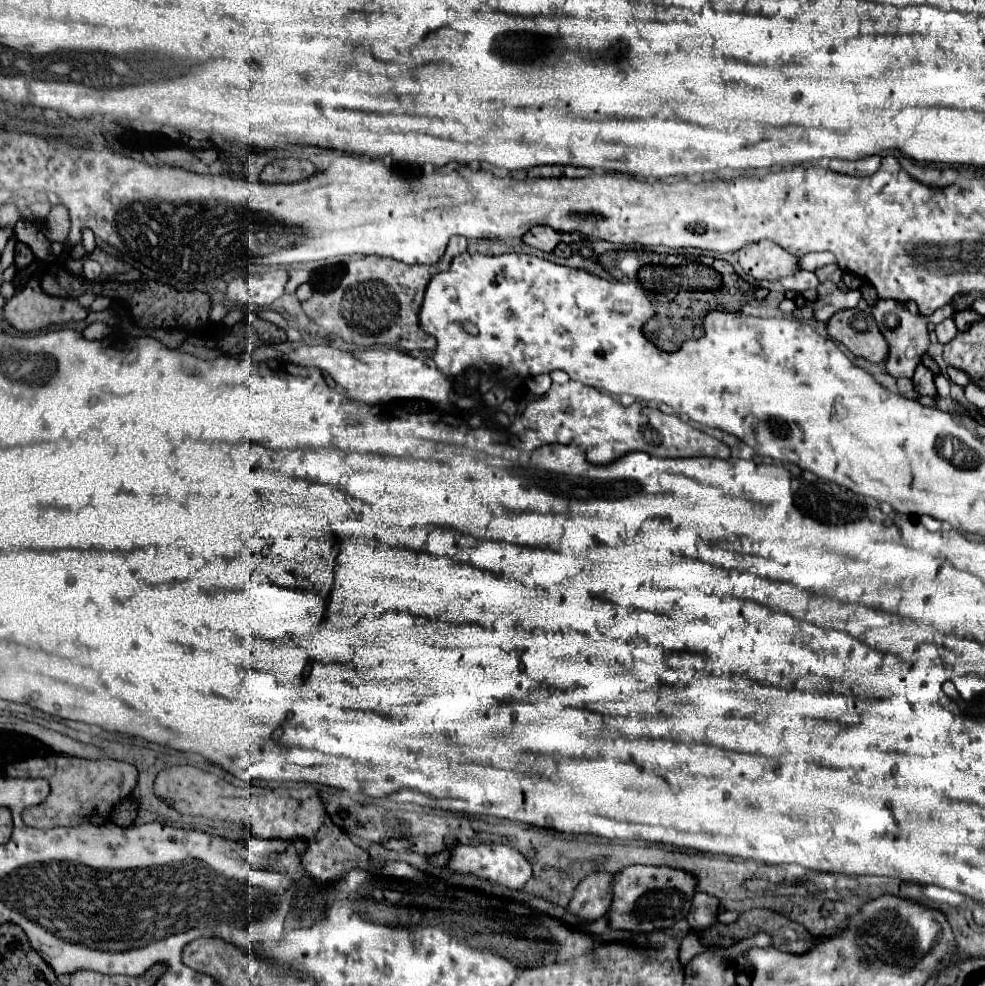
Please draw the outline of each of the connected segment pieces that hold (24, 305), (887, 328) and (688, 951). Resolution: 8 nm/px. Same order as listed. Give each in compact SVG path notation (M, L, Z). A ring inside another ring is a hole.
M30 281L22 291L18 291L12 299L6 301L4 315L18 331L34 331L34 329L44 329L54 323L78 323L86 319L88 311L76 299L62 299L62 297L46 295L40 289L40 281Z
M878 299L878 303L872 307L872 315L890 347L888 357L884 361L886 371L896 379L898 377L912 379L912 375L920 363L920 357L928 349L928 329L926 329L928 319L924 315L918 315L918 317L912 315L902 301L894 301L894 299Z
M686 936L679 947L679 962L687 965L695 956L703 952L703 946L696 939Z

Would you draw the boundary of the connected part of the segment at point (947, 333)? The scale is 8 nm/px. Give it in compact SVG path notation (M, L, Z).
M948 317L940 325L936 325L936 337L938 337L940 343L952 341L956 335L958 335L958 329L956 329L956 323L954 323L952 317Z

